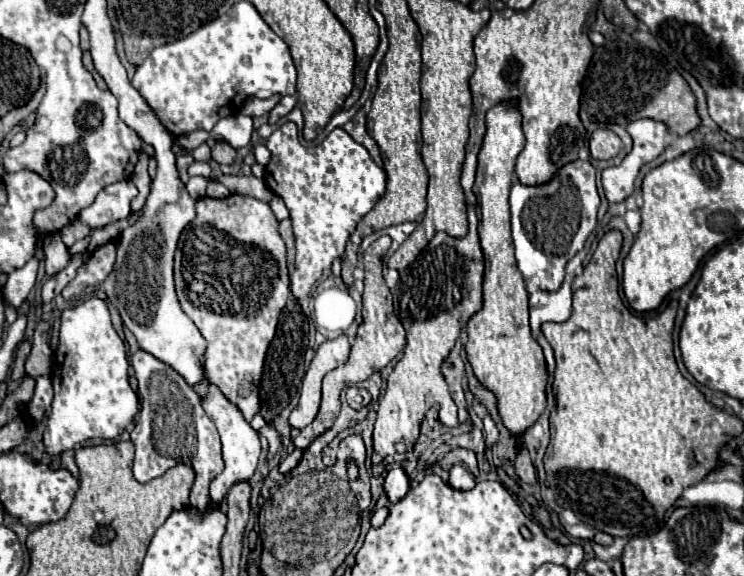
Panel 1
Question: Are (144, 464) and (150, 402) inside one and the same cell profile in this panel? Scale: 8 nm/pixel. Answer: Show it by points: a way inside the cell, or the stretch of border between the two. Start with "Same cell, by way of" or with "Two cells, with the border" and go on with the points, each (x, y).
Same cell, by way of (146, 442)

